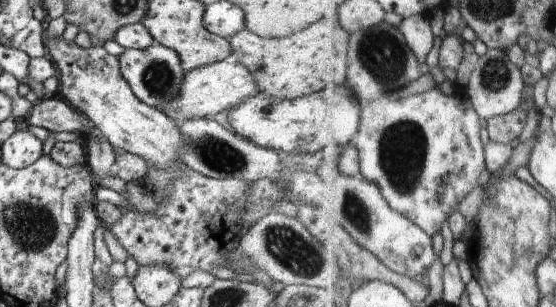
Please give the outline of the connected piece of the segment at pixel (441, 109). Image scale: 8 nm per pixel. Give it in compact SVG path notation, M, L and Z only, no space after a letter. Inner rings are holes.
M453 85L453 94L447 94L439 88L434 87L428 91L407 97L403 100L397 100L397 98L391 98L389 93L385 94L383 98L375 100L372 103L365 103L362 125L360 133L355 138L355 145L361 150L362 156L362 172L364 177L373 184L377 184L383 192L383 196L389 200L391 206L395 207L395 210L406 214L409 218L413 218L421 228L424 228L429 234L435 236L443 230L443 224L445 220L448 220L453 212L459 209L459 206L463 204L463 200L475 190L477 187L481 187L481 176L485 174L485 170L488 169L487 162L487 149L483 144L483 117L479 114L477 107L471 97L469 96L468 86Z

